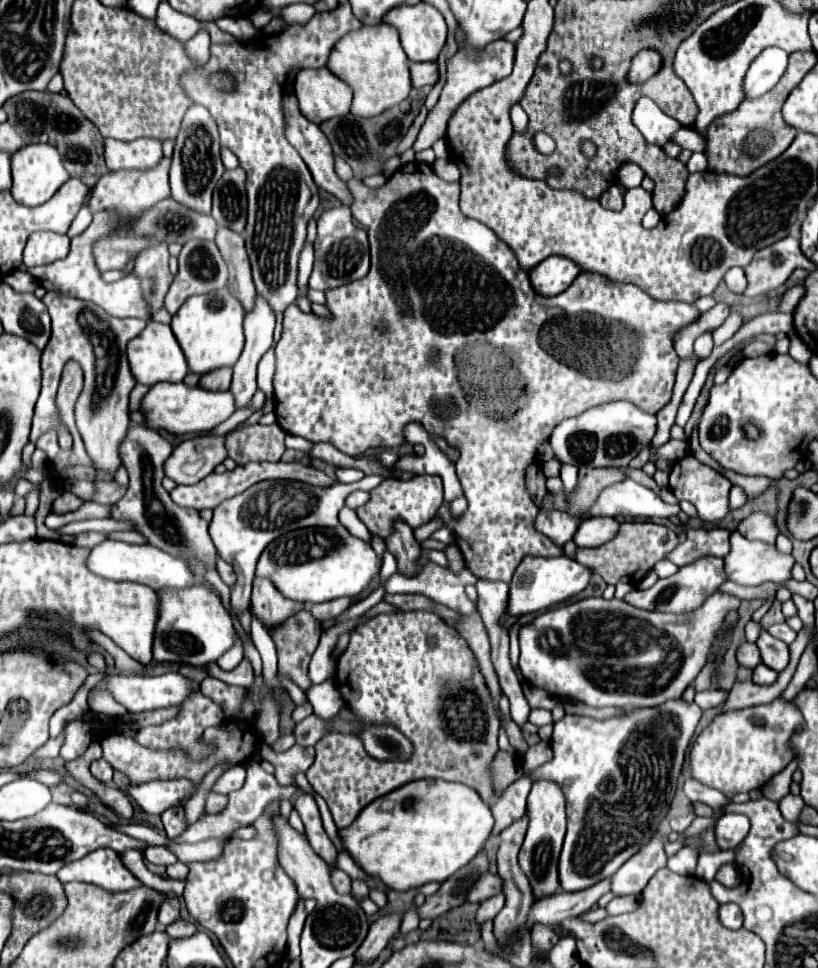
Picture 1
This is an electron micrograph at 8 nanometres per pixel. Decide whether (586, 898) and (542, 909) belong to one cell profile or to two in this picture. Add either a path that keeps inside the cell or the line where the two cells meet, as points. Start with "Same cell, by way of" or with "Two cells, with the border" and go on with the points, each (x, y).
Same cell, by way of (573, 901)

